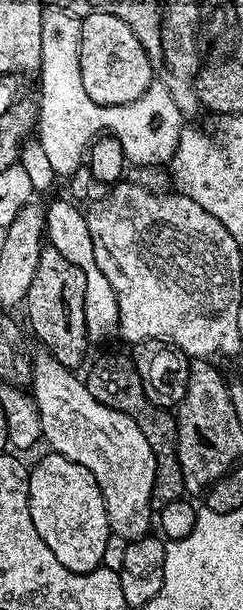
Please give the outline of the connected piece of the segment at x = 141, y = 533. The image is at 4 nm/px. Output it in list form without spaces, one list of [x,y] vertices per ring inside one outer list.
[[[41,352],[33,358],[31,393],[41,413],[41,432],[46,446],[52,453],[70,458],[82,464],[95,476],[101,488],[108,512],[108,524],[112,533],[125,537],[128,542],[144,538],[153,526],[153,486],[155,480],[155,456],[142,429],[126,413],[112,410],[96,402],[80,377],[76,378],[70,367],[59,364],[53,355]]]

